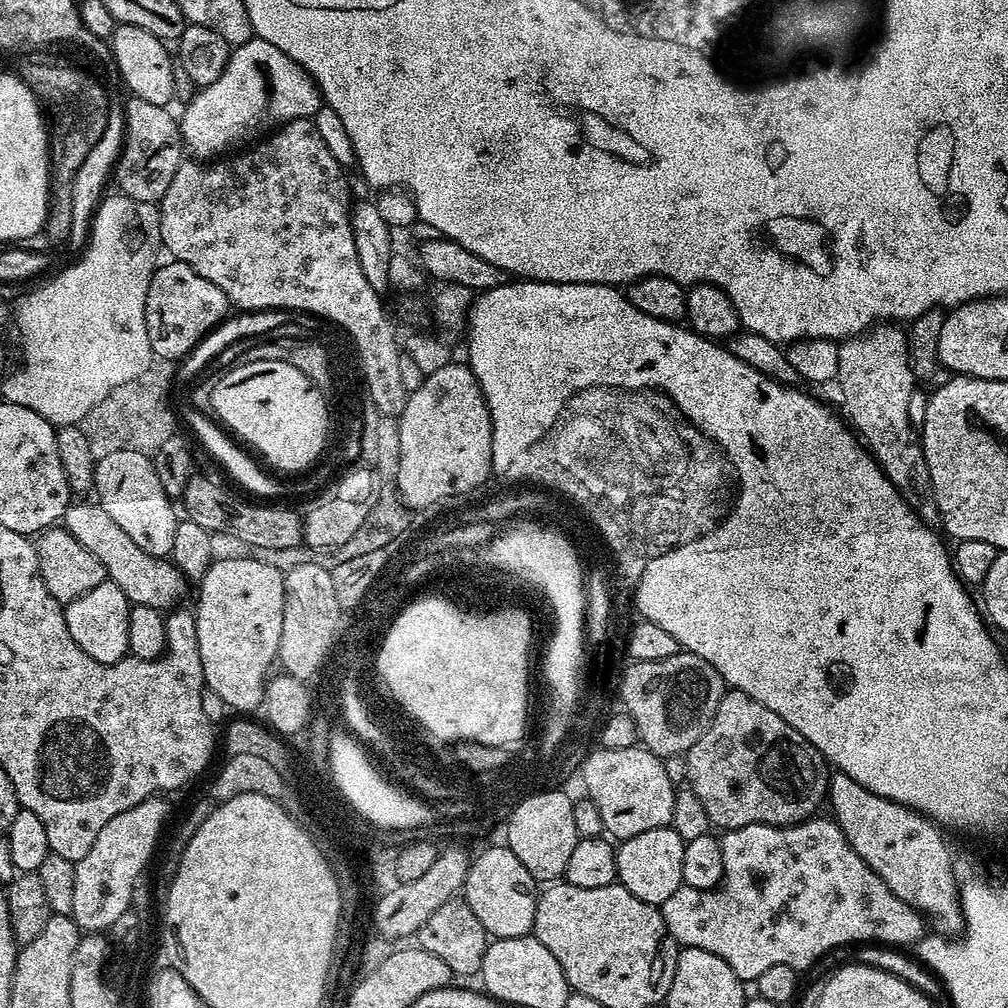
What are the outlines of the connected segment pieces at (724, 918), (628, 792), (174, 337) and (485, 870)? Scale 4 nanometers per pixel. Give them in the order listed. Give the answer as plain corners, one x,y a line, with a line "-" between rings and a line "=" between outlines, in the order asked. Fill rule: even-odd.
820,814
811,820
804,820
800,824
783,826
778,824
751,824
741,828
727,829
719,837
722,862
724,863
724,879
720,887
698,890
683,883
678,890
674,890
674,894
670,894
670,898
666,898
664,904
659,905
668,932
674,937
677,945
697,948
698,950
710,950
710,954
718,954
718,958
722,958
732,967
734,974
741,982
755,982
758,974
763,974
770,966
790,966
797,970
803,970
803,968
810,967
811,964
812,966
815,965
828,952
843,949
844,944
856,944
859,940
866,940
862,942
879,942
884,946
915,945
916,941
925,935
925,917
917,912
912,905
904,902
902,898
898,898
894,894
894,890
890,890
890,886
886,884
884,879
848,844
847,838
844,837
844,831
838,827
835,819
825,816
=
643,746
610,750
593,747
584,759
584,788
587,799
598,806
604,832
617,841
646,834
646,830
667,828
672,823
677,789
670,782
661,757
=
172,260
153,271
150,286
146,290
146,330
150,334
150,346
153,357
180,362
188,353
229,315
230,301
214,282
202,278
188,264
181,260
=
506,846
488,848
468,866
462,899
474,910
478,922
482,922
489,937
505,940
531,933
534,926
534,910
538,895
538,881
518,862
518,858

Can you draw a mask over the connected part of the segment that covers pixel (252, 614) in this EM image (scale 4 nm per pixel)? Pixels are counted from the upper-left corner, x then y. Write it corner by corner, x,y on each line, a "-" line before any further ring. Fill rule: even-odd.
232,556
229,560
213,559
210,570
198,582
200,597
194,603
194,615
196,618
196,629
198,630
198,654
202,658
202,670
204,671
204,683
207,691
218,694
222,702
229,709
237,708
237,713
252,714
256,708
259,709
264,702
264,685
268,680
267,671
270,662
280,655
280,639
282,638
282,610
284,609
284,572
276,569
274,565
267,564
264,560
251,560
248,556

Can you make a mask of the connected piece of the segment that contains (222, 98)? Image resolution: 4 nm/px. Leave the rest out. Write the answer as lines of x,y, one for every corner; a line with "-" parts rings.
253,38
229,51
228,61
220,77
210,82
210,86
200,88
192,99
187,101
185,108
188,109
185,110
184,117
181,115
178,121
187,151
196,158
220,158
229,150
239,149
271,133
277,126
283,126
289,120
315,117
317,115
315,112
322,108
322,97
319,88
312,80
312,75
302,66
298,66
298,62
282,54
282,50
278,50
278,46
273,46
271,42

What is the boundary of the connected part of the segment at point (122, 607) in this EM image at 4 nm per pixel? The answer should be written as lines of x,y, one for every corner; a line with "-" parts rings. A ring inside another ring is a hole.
104,579
94,590
82,594
82,598
71,600
64,608
66,627
70,638
82,646
93,665
113,664
129,655
128,650
128,610
129,600
112,580

